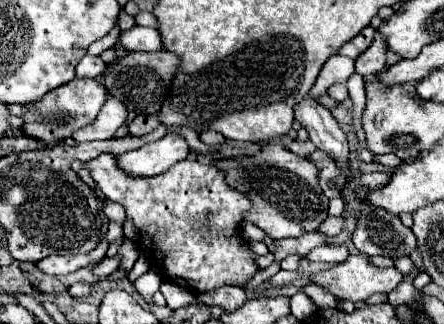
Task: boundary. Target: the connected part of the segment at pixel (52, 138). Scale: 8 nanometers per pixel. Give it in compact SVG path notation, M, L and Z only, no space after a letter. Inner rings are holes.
M75 78L73 82L57 88L55 92L49 92L49 96L45 96L43 100L29 104L31 112L27 112L23 116L23 132L27 136L39 138L43 142L57 142L57 140L65 140L69 138L77 128L89 126L93 124L93 120L97 118L97 112L101 112L103 104L107 100L107 90L103 88L103 84L95 82L95 78Z

